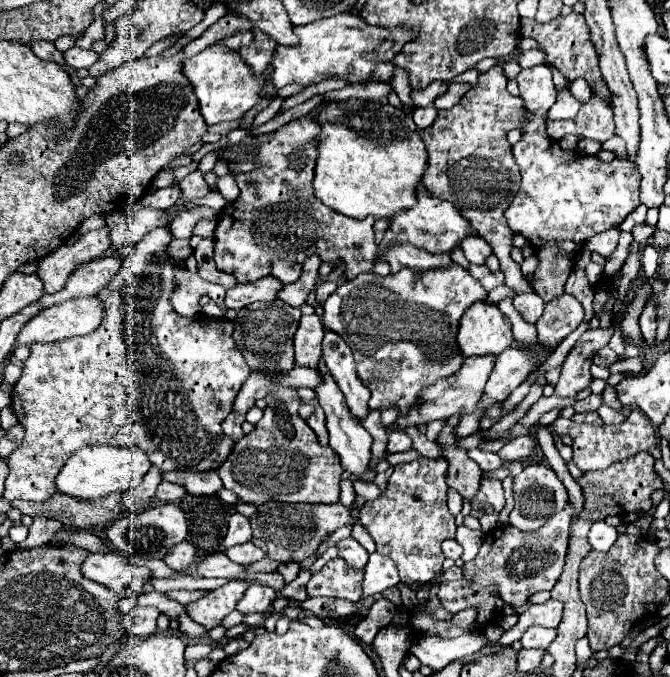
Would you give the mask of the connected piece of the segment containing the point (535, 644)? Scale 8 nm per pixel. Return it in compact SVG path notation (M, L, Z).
M530 626L524 632L520 642L522 642L524 648L542 648L542 650L546 650L554 638L556 638L556 630L548 630L548 628L540 628L540 626Z

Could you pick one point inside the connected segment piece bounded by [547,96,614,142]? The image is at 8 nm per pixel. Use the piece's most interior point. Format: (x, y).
(595, 121)

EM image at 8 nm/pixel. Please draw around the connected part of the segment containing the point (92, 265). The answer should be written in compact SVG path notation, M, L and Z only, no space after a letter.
M112 256L86 262L68 276L66 286L60 292L44 294L38 300L38 304L52 306L70 300L74 296L96 296L100 290L106 288L106 284L116 276L116 272L118 272L118 260Z

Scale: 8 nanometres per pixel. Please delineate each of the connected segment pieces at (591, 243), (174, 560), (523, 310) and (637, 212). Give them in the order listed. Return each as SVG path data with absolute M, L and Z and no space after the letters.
M610 228L606 232L600 232L600 234L594 234L584 244L584 248L588 248L590 252L598 252L604 258L612 256L612 252L616 250L616 246L618 246L618 230L614 230L614 228Z
M182 542L182 544L176 544L174 548L170 548L170 552L166 554L164 562L172 570L182 572L182 570L190 568L190 564L194 562L194 558L196 558L196 548L190 542Z
M524 292L524 294L518 294L514 298L514 308L522 314L522 318L526 322L536 322L538 316L542 316L542 310L544 310L544 300L538 292Z
M640 204L634 211L632 211L625 220L620 224L621 231L631 232L632 229L646 220L648 208Z

